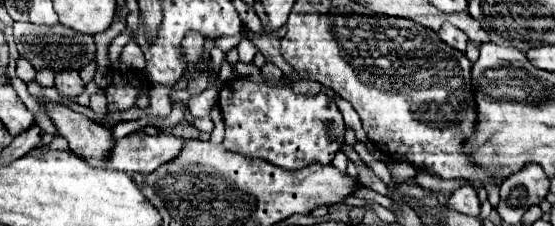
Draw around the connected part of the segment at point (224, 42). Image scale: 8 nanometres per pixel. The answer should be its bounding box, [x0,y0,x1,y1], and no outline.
[204,29,249,60]

